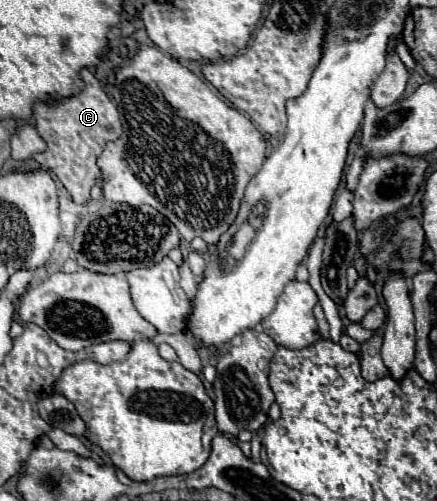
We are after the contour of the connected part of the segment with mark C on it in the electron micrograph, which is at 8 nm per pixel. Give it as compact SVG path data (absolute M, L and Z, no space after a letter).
M89 69L81 71L81 79L85 81L85 89L81 95L63 99L59 103L37 103L33 121L43 135L43 141L47 143L47 149L43 153L37 153L33 159L41 165L41 169L51 171L57 175L57 179L63 183L71 199L79 205L89 203L89 191L99 179L99 167L97 157L101 155L107 141L119 139L123 133L119 113L115 105L109 101L105 91L101 89L99 81L93 77Z

